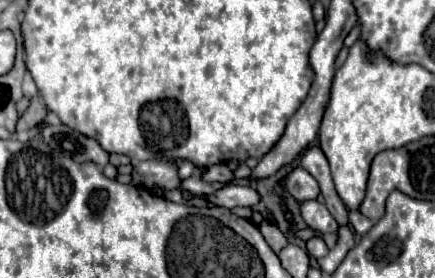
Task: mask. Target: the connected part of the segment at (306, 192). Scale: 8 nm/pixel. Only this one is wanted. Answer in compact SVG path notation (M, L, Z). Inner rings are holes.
M297 166L295 170L291 170L285 176L283 184L285 184L285 190L289 192L289 196L293 196L297 202L311 200L311 198L319 196L319 184L317 184L317 180L307 170L303 170L301 166Z

